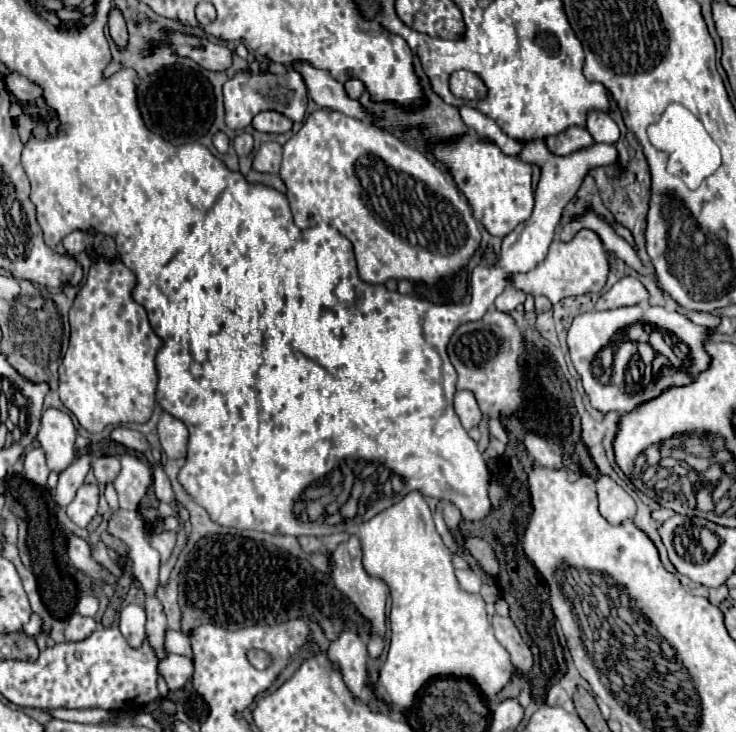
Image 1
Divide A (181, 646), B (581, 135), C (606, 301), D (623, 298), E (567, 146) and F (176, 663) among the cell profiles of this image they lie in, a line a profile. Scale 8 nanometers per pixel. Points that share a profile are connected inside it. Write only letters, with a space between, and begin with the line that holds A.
A
B E
C D
F

